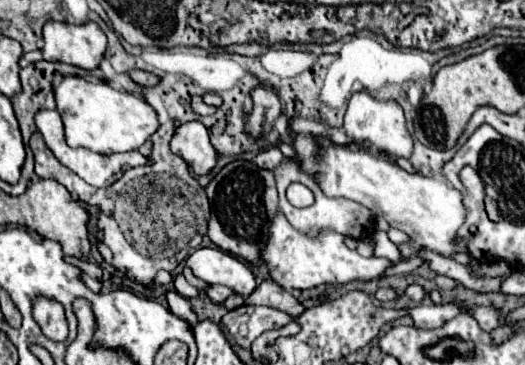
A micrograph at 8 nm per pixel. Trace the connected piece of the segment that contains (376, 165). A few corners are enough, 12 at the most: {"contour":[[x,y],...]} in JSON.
{"contour":[[362,150],[296,160],[326,196],[372,210],[418,246],[452,258],[466,208],[442,176],[408,174]]}

